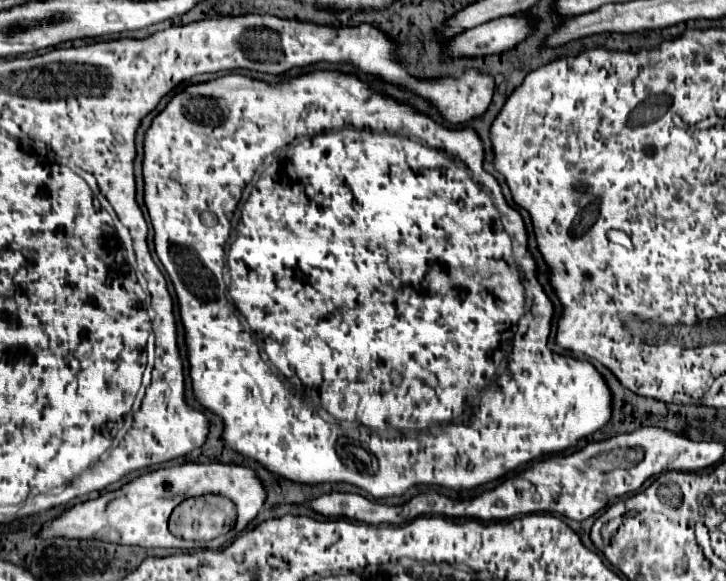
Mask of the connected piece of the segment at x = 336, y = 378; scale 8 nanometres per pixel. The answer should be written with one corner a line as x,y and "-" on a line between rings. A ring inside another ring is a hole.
314,71
314,73
306,73
306,75
300,75
300,77
294,77
294,79
284,79
284,81
278,83
278,85
268,85
268,83
256,81
256,79
252,79
252,77
232,73
232,75
224,75
224,77
212,79
212,81
208,81
208,83
188,85
182,93
176,93
176,95
170,99
170,103
166,105
166,109
152,121
152,127
150,127
148,133
146,133
146,141
144,141
144,183
146,183
144,201
146,201
148,213
150,213
154,231
156,231
156,235
154,235
156,253
158,253
162,265
166,267
166,271
168,271
172,283
174,283
176,295
178,295
180,317
182,317
182,323
184,323
184,327
186,327
188,361
190,361
190,377
192,377
194,397
196,397
196,401
198,401
200,405
208,407
212,413
216,413
216,415
220,415
220,417
224,419
224,439
226,439
226,443
228,443
230,447
234,447
234,449
236,449
238,453
242,453
242,455
248,455
248,457
258,459
268,471
272,471
272,473
276,473
276,475
280,475
280,477
286,477
286,479
292,479
292,481
300,481
300,483
340,483
340,481
346,481
346,483
352,483
352,485
356,485
356,487
366,489
374,499
382,499
382,497
390,497
390,495
404,495
404,493
406,493
410,487
414,487
414,485
440,485
440,487
448,487
448,489
452,489
452,491
474,489
474,487
478,487
478,485
482,485
482,483
500,479
500,477
506,475
510,469
516,469
516,467
522,465
522,463
530,463
530,461
536,459
536,457
550,455
550,453
558,453
558,451
564,451
564,449
568,449
568,447
574,447
574,445
578,443
578,439
582,439
582,437
586,437
586,435
592,435
594,431
598,431
600,427
604,427
604,423
606,423
608,417
610,417
610,401
612,401
612,399
610,399
610,389
606,387
602,375
592,367
590,361
580,361
580,359
576,359
576,357
562,357
562,355
556,357
556,355
546,347
546,341
548,341
548,335
550,335
550,321
552,321
554,309
552,309
550,299
548,299
546,293
542,291
540,283
536,281
536,273
534,273
536,265
534,265
532,255
530,255
528,249
526,249
526,227
524,227
524,221
522,221
522,217
520,217
517,208
506,202
499,183
496,183
496,179
490,177
488,173
484,173
484,169
482,169
482,155
484,155
484,153
482,153
482,143
480,143
478,135
476,135
470,127
468,127
468,129
448,129
448,127
444,127
444,125
438,125
438,123
434,123
430,117
416,113
412,107
400,105
400,103
392,101
392,99
386,99
386,97
374,93
374,91
372,91
368,85
364,85
356,75
346,75
346,73
338,73
338,71
-
422,143
430,145
432,149
426,147
426,145
422,145
-
280,149
286,149
286,151
282,151
282,153
278,155
278,159
274,159
274,163
260,175
260,179
258,179
258,183
256,183
256,187
254,187
254,191
252,191
252,195
250,195
250,199
244,203
242,219
240,219
240,223
236,223
236,239
234,239
234,243
230,245
230,251
228,251
228,265
230,265
230,273
232,273
230,297
234,299
238,311
248,319
248,323
250,323
250,327
252,327
252,331
254,331
253,337
250,332
242,327
238,313
236,313
236,307
232,305
232,299
228,297
228,289
226,289
226,283
224,283
224,277
222,277
224,267
226,267
224,247
226,247
226,241
228,241
232,233
232,223
230,223
230,219
232,219
232,213
236,211
236,207
242,203
242,193
246,191
248,185
252,185
252,181
256,181
256,175
258,175
258,171
260,171
264,159
266,159
268,155
274,155
274,153
280,151
-
480,187
482,187
488,195
492,195
492,199
490,199
-
202,213
212,213
212,215
216,217
216,225
204,225
204,223
202,223
-
524,291
526,291
526,297
528,297
528,301
530,301
530,315
532,315
532,319
530,319
530,323
528,323
528,327
526,327
526,333
524,333
524,335
518,335
518,337
514,339
512,353
510,353
510,359
508,359
508,367
506,367
506,371
504,371
502,375
498,375
498,379
496,379
496,373
498,373
496,367
498,367
500,359
504,357
504,347
502,347
502,343
500,343
500,337
502,337
504,331
510,331
512,327
514,327
514,331
516,331
516,323
518,323
518,319
524,315
524,309
526,309
-
256,343
258,343
260,349
268,355
268,359
274,363
276,371
284,377
284,381
268,369
270,365
268,365
268,361
264,361
264,355
262,355
262,351
258,349
-
340,419
346,419
346,421
348,421
348,427
344,427
344,423
340,423
-
440,423
442,423
440,433
434,433
434,435
422,435
422,433
418,435
418,433
412,431
414,427
420,427
420,429
424,431
424,427
434,427
434,425
440,425
-
392,429
396,429
396,433
402,433
402,431
404,431
402,435
406,435
406,437
410,435
412,441
408,441
408,439
406,439
406,441
396,441
394,437
390,437
390,435
392,435

